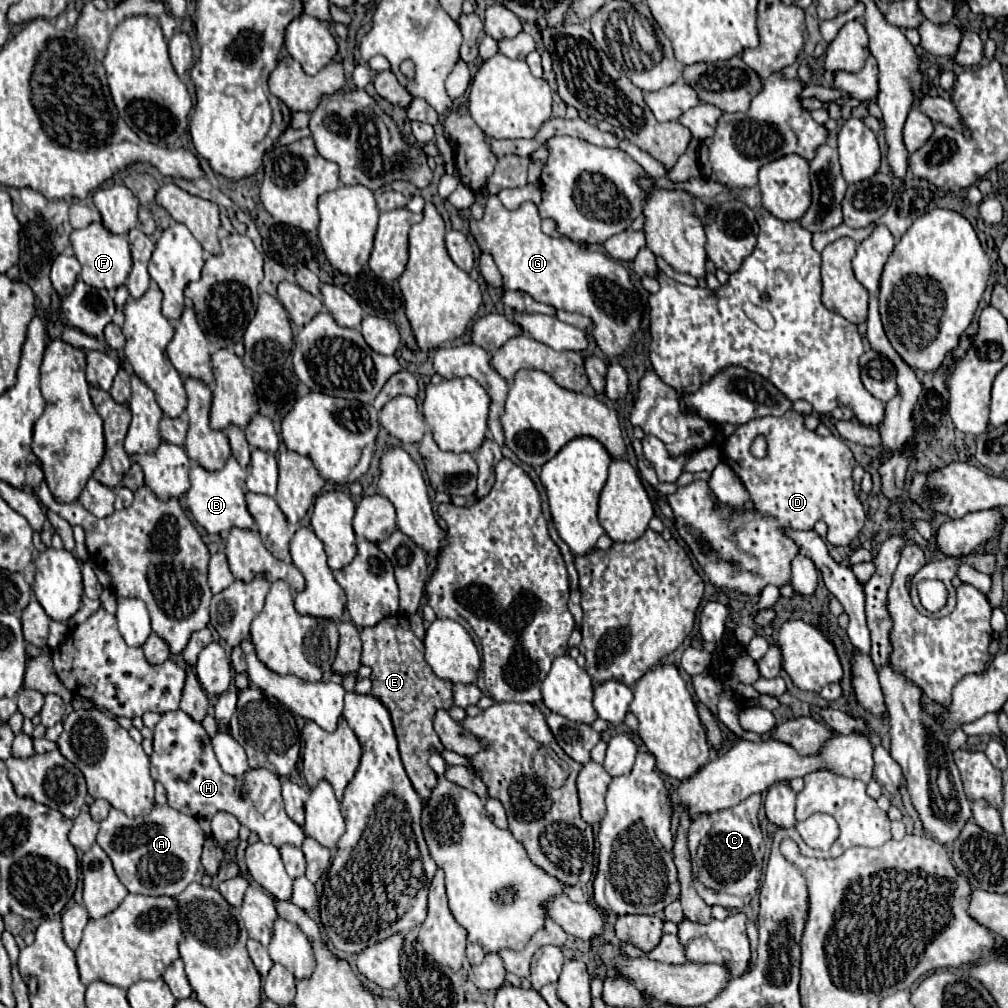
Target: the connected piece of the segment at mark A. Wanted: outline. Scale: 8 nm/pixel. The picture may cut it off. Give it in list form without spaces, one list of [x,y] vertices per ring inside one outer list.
[[[154,804],[152,812],[138,818],[128,818],[120,810],[110,810],[108,818],[100,822],[100,832],[96,842],[102,846],[102,850],[110,856],[114,870],[120,878],[120,882],[126,886],[132,894],[144,894],[144,896],[178,896],[188,884],[200,882],[200,854],[206,834],[198,826],[198,820],[192,816],[186,816],[168,804],[160,806]]]

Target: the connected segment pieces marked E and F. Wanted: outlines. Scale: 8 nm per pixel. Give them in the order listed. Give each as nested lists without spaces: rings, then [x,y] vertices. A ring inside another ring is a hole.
[[[402,614],[386,618],[372,628],[364,628],[362,644],[362,664],[372,668],[372,696],[388,708],[408,778],[420,798],[428,800],[432,788],[438,782],[436,772],[428,766],[430,746],[436,746],[442,752],[442,744],[432,728],[432,720],[438,708],[450,708],[454,704],[452,682],[442,680],[432,672],[432,668],[424,660],[424,642],[414,636],[408,618]]]
[[[92,222],[86,228],[74,230],[70,234],[70,242],[74,248],[74,256],[82,264],[82,280],[86,284],[90,284],[94,288],[106,288],[106,290],[116,290],[120,284],[124,284],[124,280],[132,268],[132,258],[130,258],[130,248],[128,248],[126,236],[108,232],[102,226],[102,222]]]

